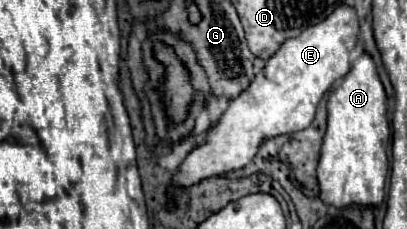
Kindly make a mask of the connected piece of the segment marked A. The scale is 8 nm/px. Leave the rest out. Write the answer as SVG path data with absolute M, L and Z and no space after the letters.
M363 52L351 64L351 72L337 84L327 100L327 132L323 136L317 180L321 200L335 208L349 204L381 204L385 174L389 170L387 145L391 127L387 120L387 94L373 58Z

